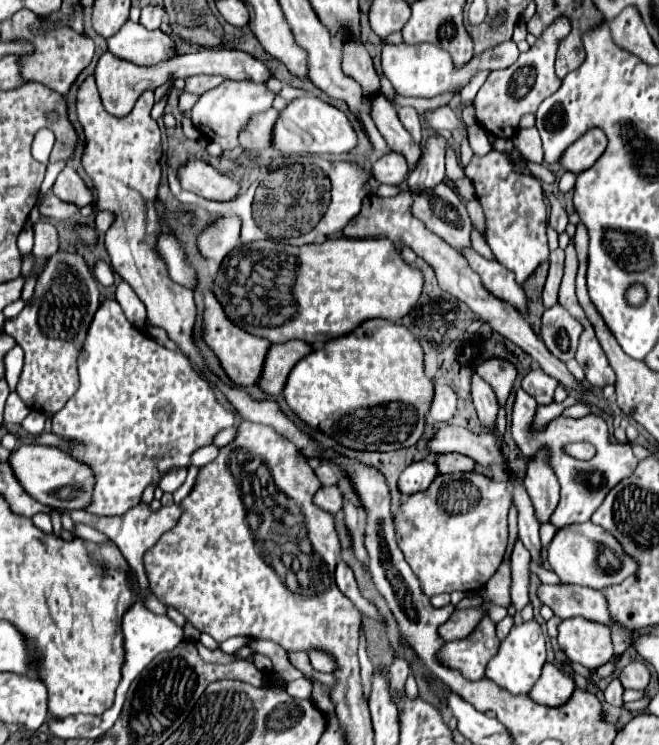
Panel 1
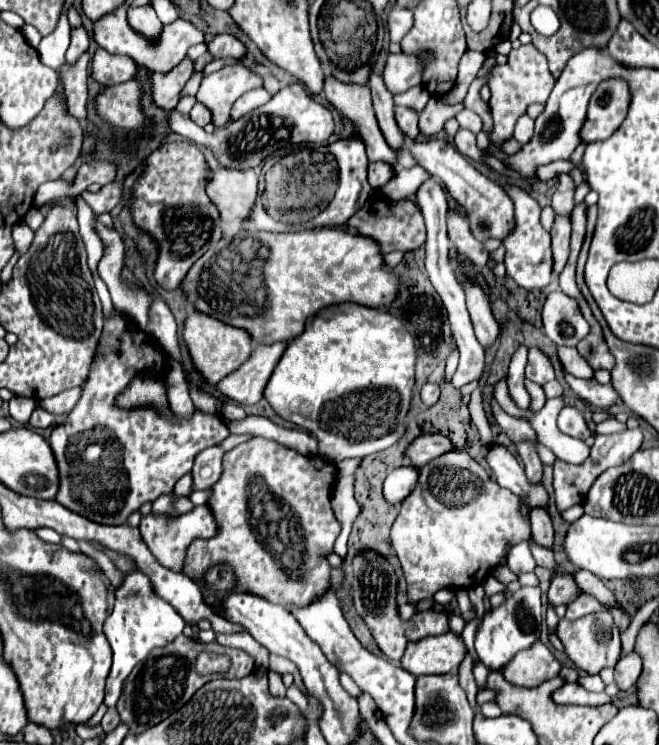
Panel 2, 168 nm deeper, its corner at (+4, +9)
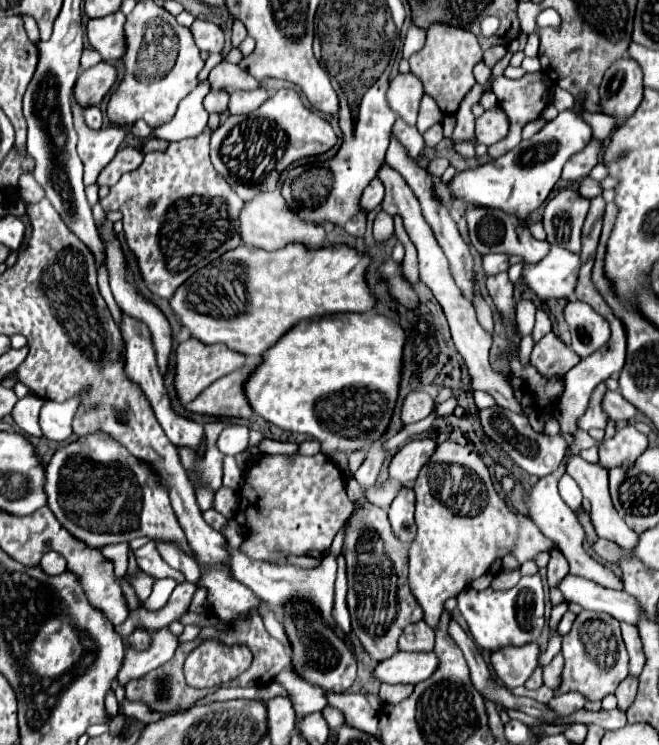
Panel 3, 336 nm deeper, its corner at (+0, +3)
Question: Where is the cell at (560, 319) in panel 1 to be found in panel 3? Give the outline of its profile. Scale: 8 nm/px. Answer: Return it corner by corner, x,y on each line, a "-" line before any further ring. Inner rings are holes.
571,300
565,306
565,322
571,330
571,348
581,358
597,352
609,340
609,322
585,302

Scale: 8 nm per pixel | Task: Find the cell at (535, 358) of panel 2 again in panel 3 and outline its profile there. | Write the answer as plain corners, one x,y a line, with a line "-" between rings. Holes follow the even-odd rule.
555,332
545,334
531,352
531,362
537,366
537,370
545,376
565,374
569,372
581,358
573,352
569,344
565,344

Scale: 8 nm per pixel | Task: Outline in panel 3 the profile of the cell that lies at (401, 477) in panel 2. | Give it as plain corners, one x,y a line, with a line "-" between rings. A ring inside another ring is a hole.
403,488
397,498
393,500
389,508
389,522
403,544
411,544
413,538
417,536
417,524
413,520
413,510
415,510
415,496
411,488

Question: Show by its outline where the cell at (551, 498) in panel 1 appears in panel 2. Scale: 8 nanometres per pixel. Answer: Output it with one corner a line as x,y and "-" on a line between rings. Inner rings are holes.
531,508
529,510
529,522
533,530
533,538
537,544
551,548
553,544
553,526
551,526
551,516
547,508

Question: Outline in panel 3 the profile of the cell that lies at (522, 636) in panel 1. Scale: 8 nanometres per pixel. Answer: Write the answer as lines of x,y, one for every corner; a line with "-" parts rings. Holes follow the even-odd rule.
521,576
519,584
513,586
511,590
463,590
457,596
459,610
463,618
469,624
473,640
485,648
487,652
493,652
501,646
523,646
529,642
535,642
543,630
545,618
543,618
543,584
541,576

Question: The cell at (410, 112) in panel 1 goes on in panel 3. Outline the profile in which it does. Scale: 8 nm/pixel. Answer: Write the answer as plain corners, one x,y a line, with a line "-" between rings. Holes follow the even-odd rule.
397,118
393,126
393,136
403,144
403,148
407,150
407,154
411,154
411,158
417,158
425,146
419,130
415,126
407,126
405,122
401,122
401,118

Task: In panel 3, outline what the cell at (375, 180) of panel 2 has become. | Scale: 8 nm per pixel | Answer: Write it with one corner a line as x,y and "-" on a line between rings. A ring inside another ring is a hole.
373,178
373,182
363,190
359,206
361,206
361,210
365,210
369,214
381,204
381,200
383,200
383,184
379,178

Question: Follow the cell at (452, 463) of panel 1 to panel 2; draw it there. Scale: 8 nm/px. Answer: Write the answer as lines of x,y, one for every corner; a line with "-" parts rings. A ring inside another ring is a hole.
425,434
425,436
419,436
417,440
413,440
413,444
407,448
407,456
413,466
423,468
429,460
443,456
445,452
451,452
451,450
453,450
453,444
447,436

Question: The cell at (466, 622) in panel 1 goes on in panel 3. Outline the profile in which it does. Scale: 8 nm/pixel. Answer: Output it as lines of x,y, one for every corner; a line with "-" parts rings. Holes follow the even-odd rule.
423,620
409,624
399,638
401,652
431,652
433,646
435,646
435,632

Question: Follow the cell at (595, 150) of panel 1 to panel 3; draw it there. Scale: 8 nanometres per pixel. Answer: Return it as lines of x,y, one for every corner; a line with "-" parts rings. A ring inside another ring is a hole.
619,58
605,72
599,94
603,112
623,124
643,100
641,66
633,58

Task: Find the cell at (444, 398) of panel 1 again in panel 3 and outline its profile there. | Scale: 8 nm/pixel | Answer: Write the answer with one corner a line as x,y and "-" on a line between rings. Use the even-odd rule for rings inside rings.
409,392
401,406
401,422
407,426
427,418
433,410
433,398
427,392

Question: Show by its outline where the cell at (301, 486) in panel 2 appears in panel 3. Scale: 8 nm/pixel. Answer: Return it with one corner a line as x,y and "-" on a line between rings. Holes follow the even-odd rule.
267,454
247,470
239,510
247,516
249,528
241,550
255,560
279,560
281,554
329,550
335,534
349,520
353,502
345,494
341,470
325,454
313,458

